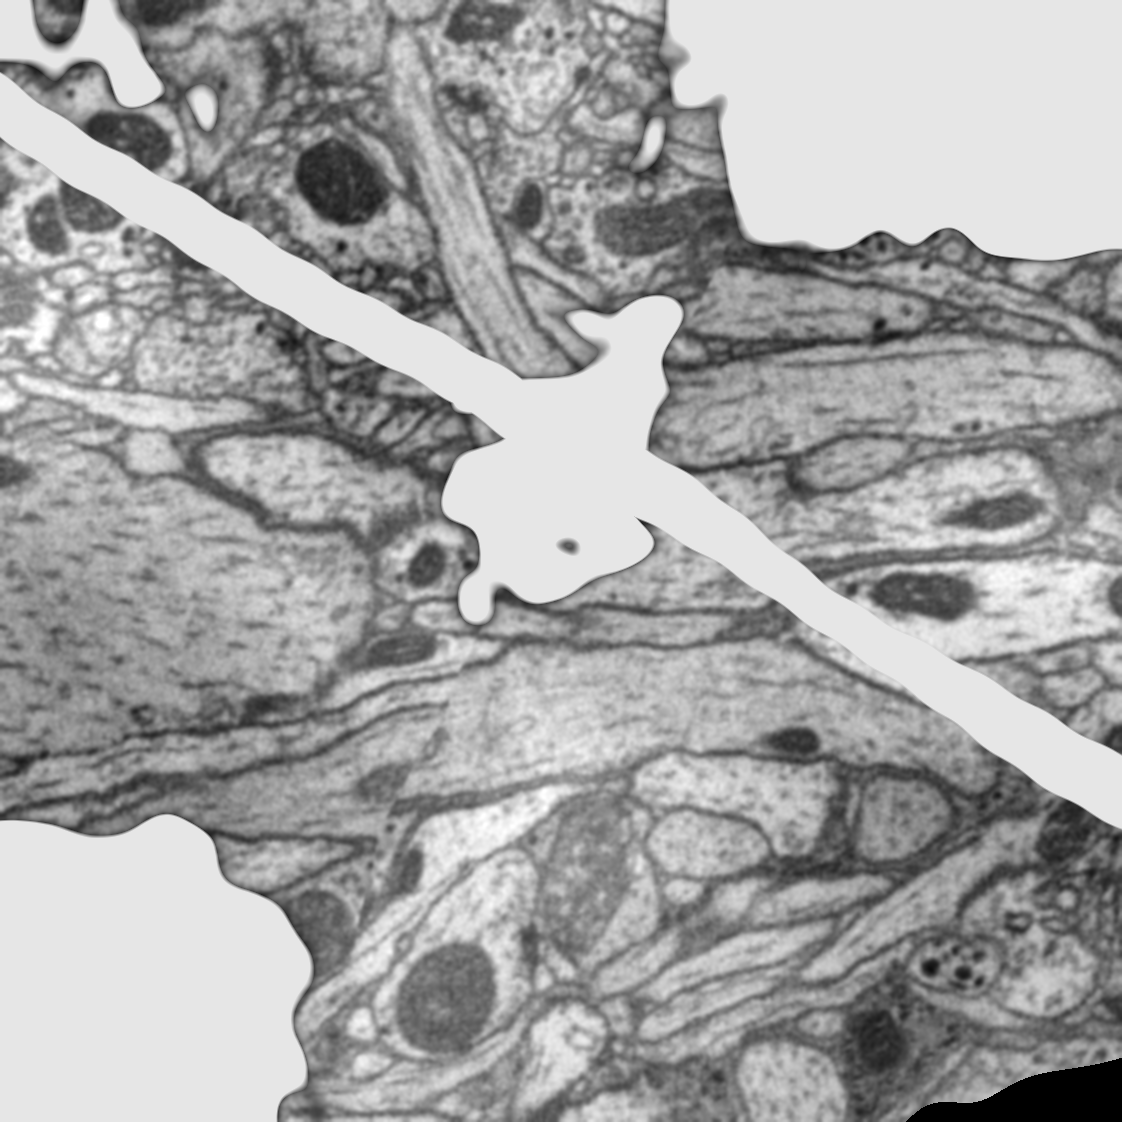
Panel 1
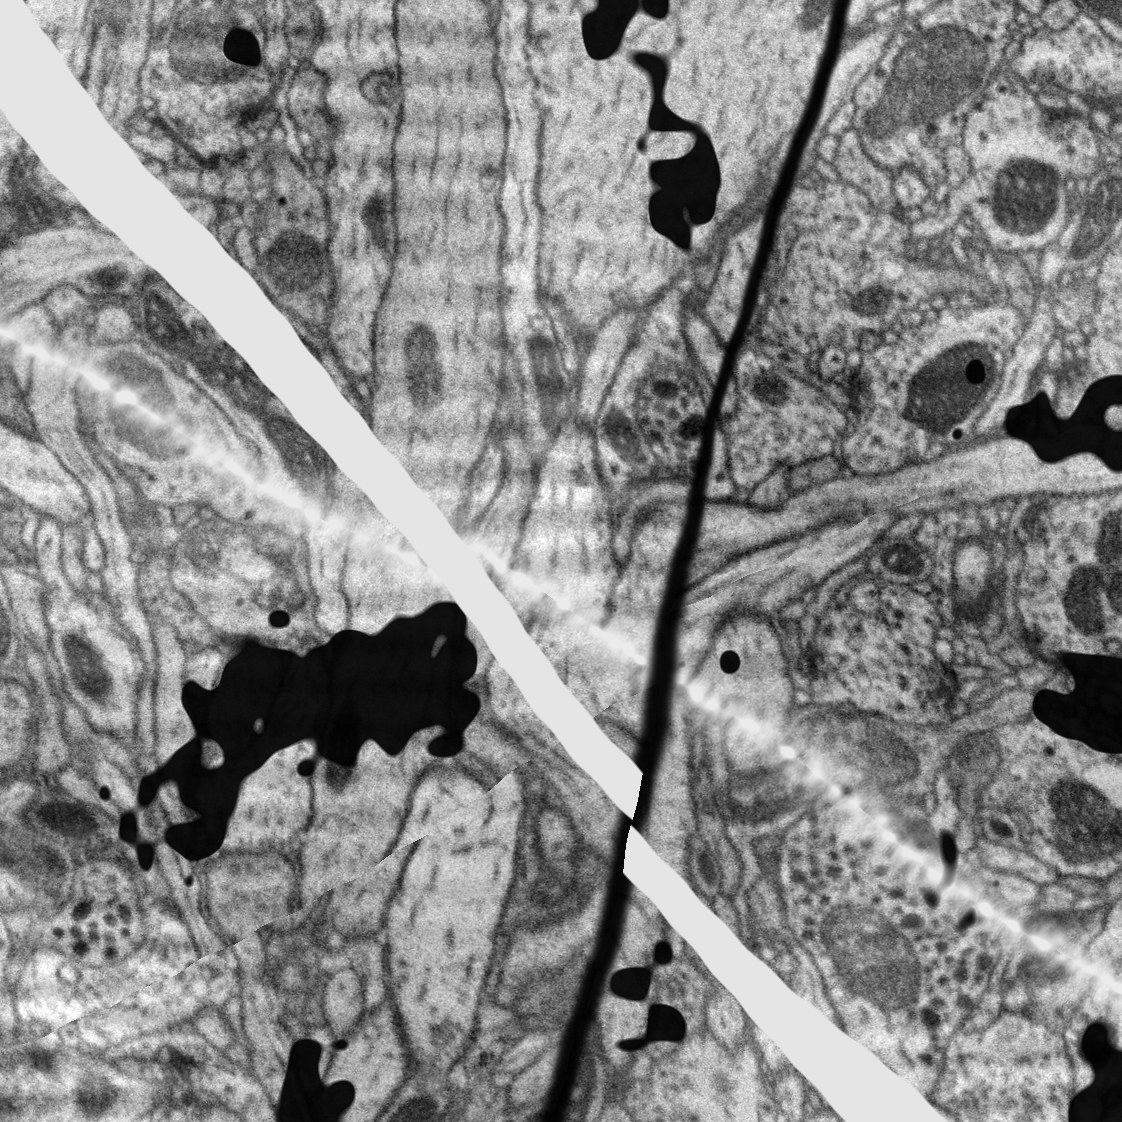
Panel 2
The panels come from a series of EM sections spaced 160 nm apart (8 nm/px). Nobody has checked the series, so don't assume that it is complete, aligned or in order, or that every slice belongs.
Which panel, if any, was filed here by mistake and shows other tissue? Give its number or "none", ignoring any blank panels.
none

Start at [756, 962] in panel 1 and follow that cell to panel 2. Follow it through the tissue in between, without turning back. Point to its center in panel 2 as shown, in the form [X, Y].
[50, 398]

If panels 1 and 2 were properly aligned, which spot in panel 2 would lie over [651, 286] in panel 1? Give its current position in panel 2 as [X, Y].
[813, 664]

